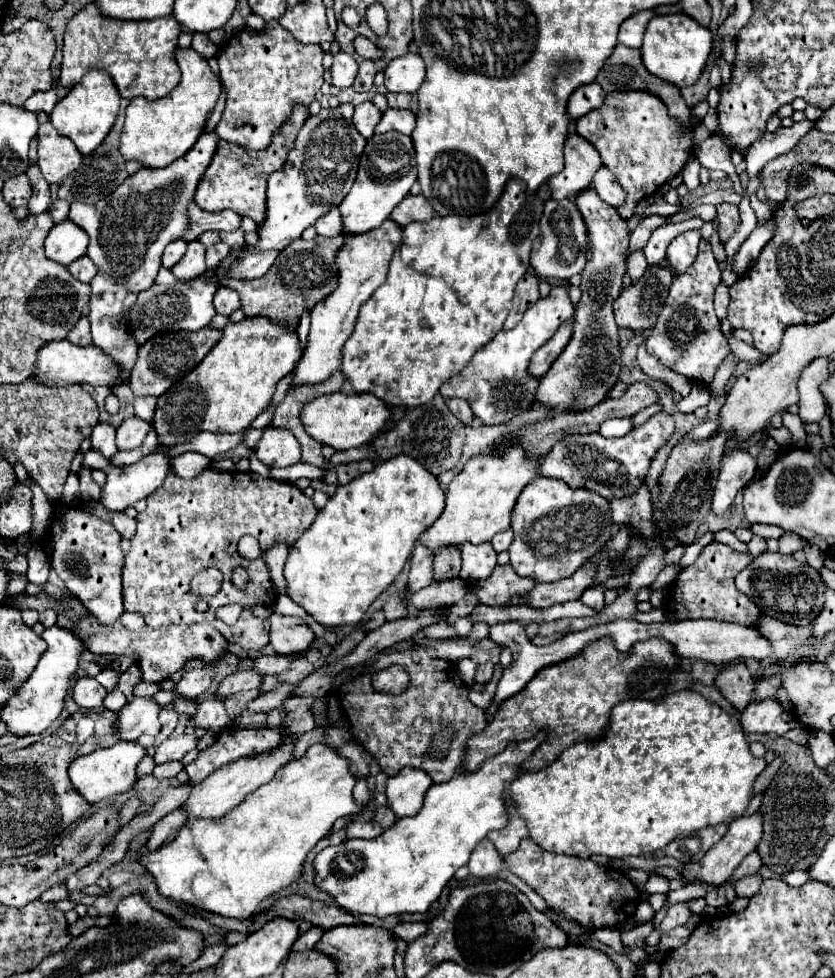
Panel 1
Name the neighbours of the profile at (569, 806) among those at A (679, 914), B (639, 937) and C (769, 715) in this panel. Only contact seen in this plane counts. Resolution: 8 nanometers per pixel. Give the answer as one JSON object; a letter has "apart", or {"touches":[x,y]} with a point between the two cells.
{"A":"apart","B":"apart","C":{"touches":[741,726]}}

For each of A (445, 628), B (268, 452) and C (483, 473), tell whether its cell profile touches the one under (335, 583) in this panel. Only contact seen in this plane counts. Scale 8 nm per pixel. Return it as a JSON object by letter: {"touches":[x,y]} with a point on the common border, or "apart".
{"A":"apart","B":"apart","C":{"touches":[436,518]}}

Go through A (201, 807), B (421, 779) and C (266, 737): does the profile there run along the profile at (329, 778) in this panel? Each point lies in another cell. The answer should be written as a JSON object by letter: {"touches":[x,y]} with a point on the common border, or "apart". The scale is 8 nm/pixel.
{"A":{"touches":[243,799]},"B":"apart","C":"apart"}

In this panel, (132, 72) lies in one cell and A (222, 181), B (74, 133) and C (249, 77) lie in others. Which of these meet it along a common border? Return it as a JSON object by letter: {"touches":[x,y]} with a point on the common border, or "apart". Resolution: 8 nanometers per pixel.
{"A":"apart","B":{"touches":[107,74]},"C":"apart"}

